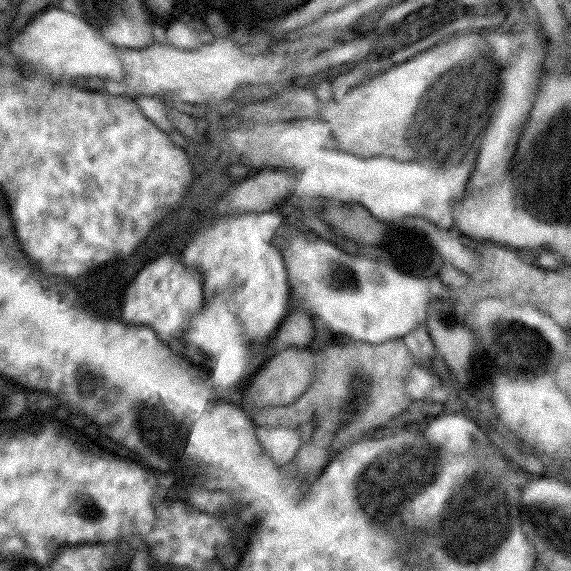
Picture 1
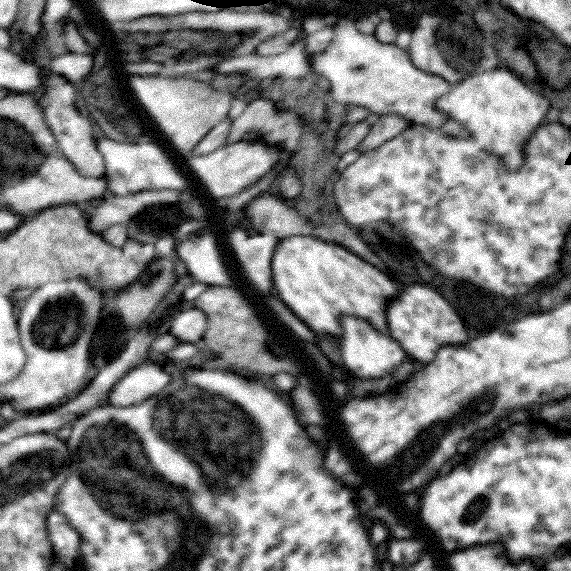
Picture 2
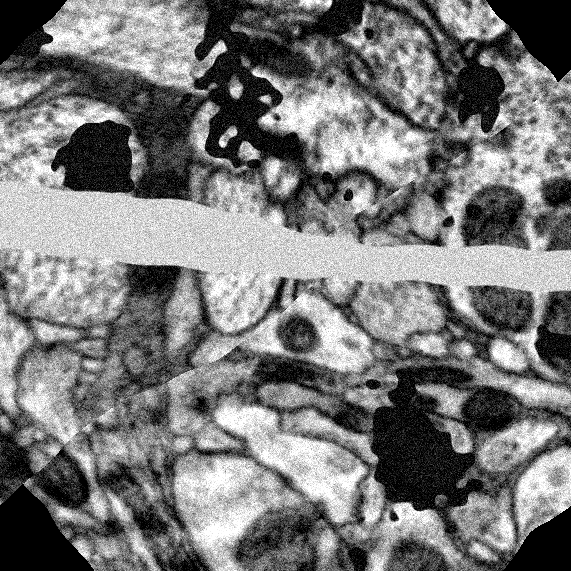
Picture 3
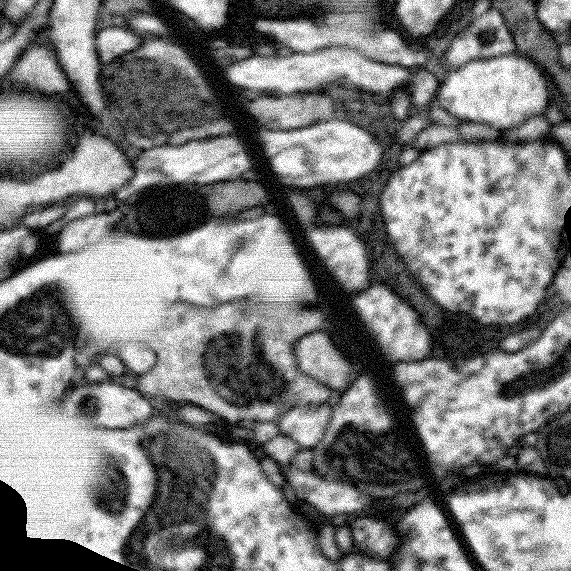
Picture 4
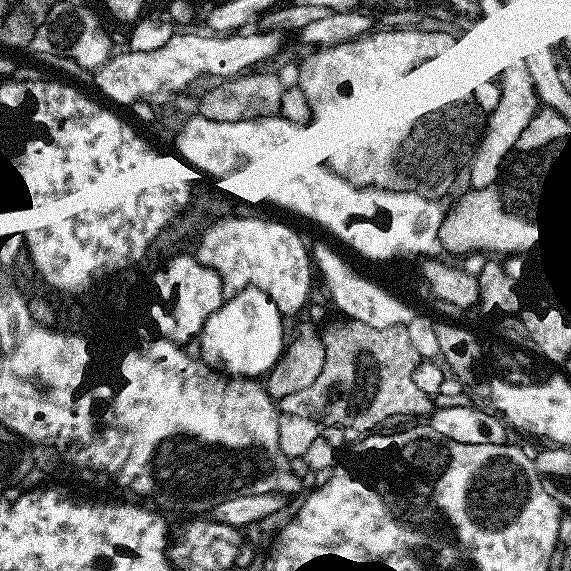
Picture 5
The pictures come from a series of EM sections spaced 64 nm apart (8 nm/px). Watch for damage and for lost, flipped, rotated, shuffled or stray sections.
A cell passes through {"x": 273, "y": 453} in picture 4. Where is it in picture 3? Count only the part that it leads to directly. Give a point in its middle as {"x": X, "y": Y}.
{"x": 425, "y": 215}

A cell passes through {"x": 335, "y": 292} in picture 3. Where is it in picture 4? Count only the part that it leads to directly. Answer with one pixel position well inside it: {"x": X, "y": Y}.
{"x": 317, "y": 357}

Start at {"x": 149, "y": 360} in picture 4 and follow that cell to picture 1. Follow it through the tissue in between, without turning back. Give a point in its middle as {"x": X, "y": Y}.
{"x": 418, "y": 385}

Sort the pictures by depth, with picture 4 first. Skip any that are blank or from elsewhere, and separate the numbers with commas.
4, 5, 1, 2, 3

